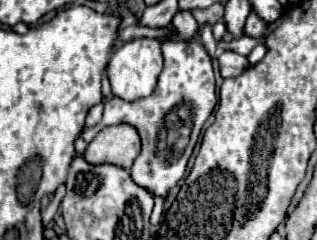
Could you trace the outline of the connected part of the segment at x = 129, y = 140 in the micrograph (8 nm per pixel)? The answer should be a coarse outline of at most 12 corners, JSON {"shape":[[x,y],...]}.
{"shape":[[131,125],[101,129],[83,159],[129,171],[141,141]]}

